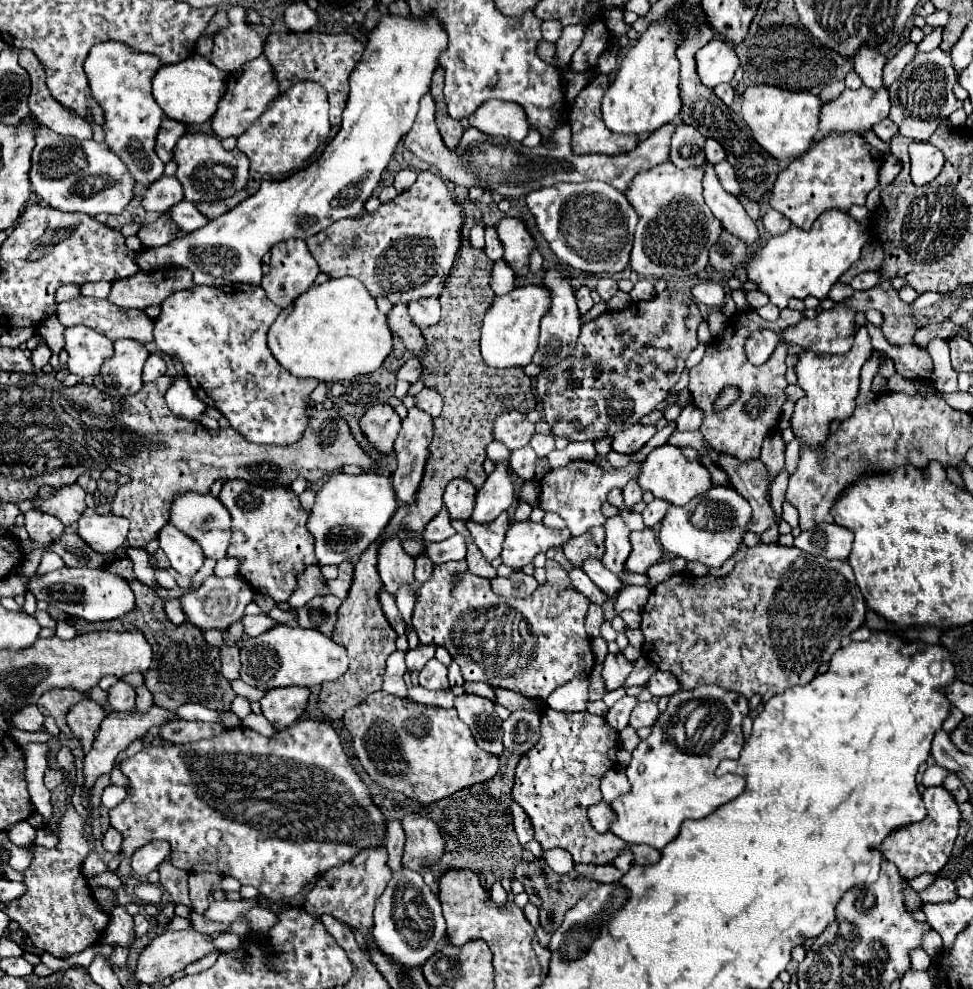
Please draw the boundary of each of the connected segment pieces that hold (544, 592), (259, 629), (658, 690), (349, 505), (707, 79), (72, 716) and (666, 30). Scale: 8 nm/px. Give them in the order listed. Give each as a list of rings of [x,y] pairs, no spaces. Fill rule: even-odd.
[[[447,561],[433,565],[433,575],[417,591],[413,627],[421,645],[435,643],[445,647],[453,661],[461,667],[467,681],[481,681],[491,687],[503,687],[517,691],[529,699],[547,699],[557,687],[591,675],[595,657],[591,651],[591,639],[585,633],[585,615],[589,599],[569,587],[569,575],[555,561],[547,561],[547,585],[537,587],[527,599],[507,599],[491,591],[489,579],[477,577],[467,569],[465,561]]]
[[[245,615],[241,623],[245,635],[261,635],[263,631],[271,629],[271,625],[275,625],[275,621],[269,615]]]
[[[657,671],[653,673],[653,677],[649,679],[649,691],[655,697],[663,697],[663,695],[673,695],[681,689],[677,677],[673,673],[665,673],[665,671]]]
[[[333,473],[315,497],[315,505],[307,519],[307,531],[315,537],[317,565],[339,565],[349,557],[361,555],[371,543],[375,543],[397,507],[391,481],[377,473]]]
[[[713,39],[695,53],[695,65],[699,81],[713,89],[715,85],[729,83],[733,79],[733,73],[739,67],[739,57],[729,43]]]
[[[83,699],[77,705],[73,705],[73,709],[69,711],[67,717],[67,725],[71,727],[71,733],[79,739],[83,753],[89,753],[93,737],[101,725],[105,717],[105,711],[99,703],[91,701],[91,699]]]
[[[669,11],[669,17],[653,21],[653,25],[647,27],[645,33],[637,39],[637,43],[627,51],[627,55],[621,61],[621,67],[617,71],[615,81],[609,85],[605,97],[603,97],[603,121],[607,129],[613,133],[647,133],[657,131],[661,125],[671,123],[681,113],[681,99],[679,99],[679,61],[675,57],[675,51],[683,45],[681,39],[681,27],[677,25],[677,15]]]

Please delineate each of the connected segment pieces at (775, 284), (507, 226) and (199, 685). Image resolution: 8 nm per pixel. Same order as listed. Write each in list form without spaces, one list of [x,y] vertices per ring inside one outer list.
[[[829,211],[821,215],[809,231],[791,225],[789,231],[773,235],[749,257],[749,261],[745,263],[745,273],[747,279],[755,283],[757,289],[765,293],[769,301],[779,309],[785,309],[791,297],[805,299],[813,295],[817,299],[825,299],[837,279],[859,259],[867,237],[867,229],[847,213]]]
[[[505,217],[499,225],[497,225],[497,233],[499,239],[503,243],[503,259],[515,269],[517,275],[527,273],[527,265],[529,265],[529,251],[535,245],[533,237],[527,233],[523,221],[519,219],[511,219]]]
[[[119,557],[115,561],[111,561],[105,569],[121,575],[129,587],[135,593],[135,609],[127,615],[123,615],[121,619],[113,619],[113,621],[103,621],[103,623],[85,623],[85,621],[77,621],[77,627],[81,631],[81,627],[85,627],[83,631],[131,631],[131,629],[139,629],[145,639],[151,643],[153,647],[153,665],[143,673],[145,679],[145,687],[153,693],[153,701],[157,705],[165,705],[165,709],[177,709],[185,703],[199,703],[205,705],[209,709],[221,711],[221,709],[231,709],[231,701],[235,699],[235,691],[231,689],[231,683],[221,675],[221,661],[219,661],[219,649],[207,645],[207,641],[203,639],[203,631],[195,625],[191,625],[189,621],[181,627],[175,627],[165,611],[163,611],[163,601],[155,595],[155,591],[147,585],[143,585],[141,581],[137,581],[135,573],[133,573],[133,561],[127,557]]]

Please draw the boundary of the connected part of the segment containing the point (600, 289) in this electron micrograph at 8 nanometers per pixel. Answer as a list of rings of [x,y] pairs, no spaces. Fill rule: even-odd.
[[[601,277],[599,283],[597,283],[597,293],[599,293],[601,301],[605,301],[605,303],[617,293],[617,289],[619,289],[617,281],[611,279],[611,277]]]

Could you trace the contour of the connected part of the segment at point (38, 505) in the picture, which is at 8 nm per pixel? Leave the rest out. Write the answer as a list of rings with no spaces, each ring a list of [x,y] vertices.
[[[73,483],[73,485],[65,485],[61,489],[55,489],[55,493],[47,499],[41,499],[35,495],[33,509],[55,515],[67,527],[73,527],[77,517],[81,517],[81,509],[85,509],[85,497],[87,497],[87,493],[77,483]]]

